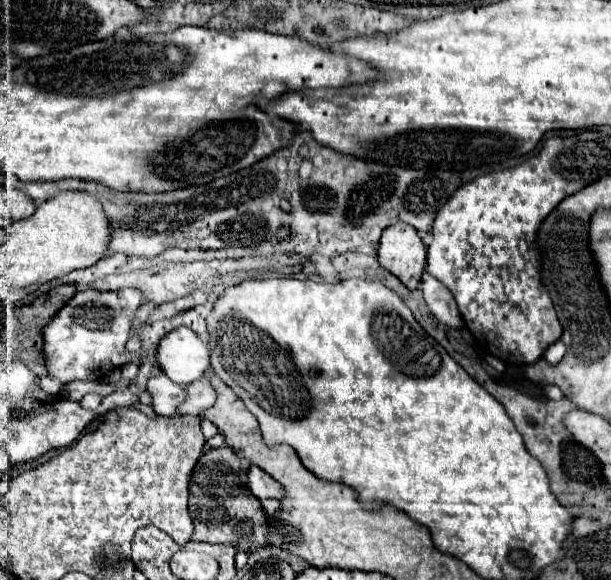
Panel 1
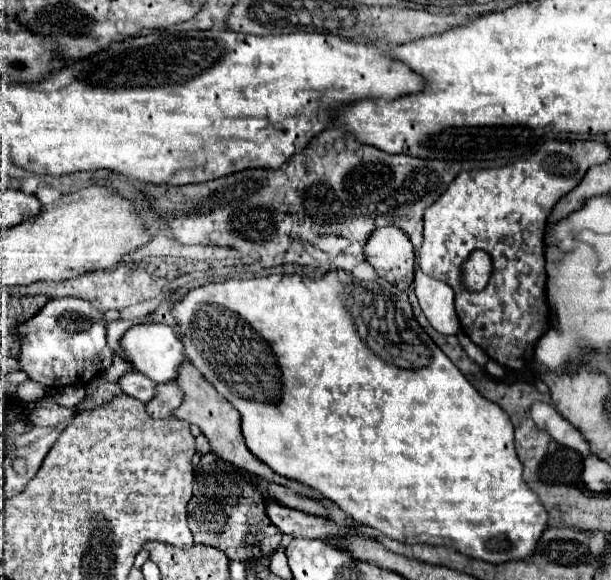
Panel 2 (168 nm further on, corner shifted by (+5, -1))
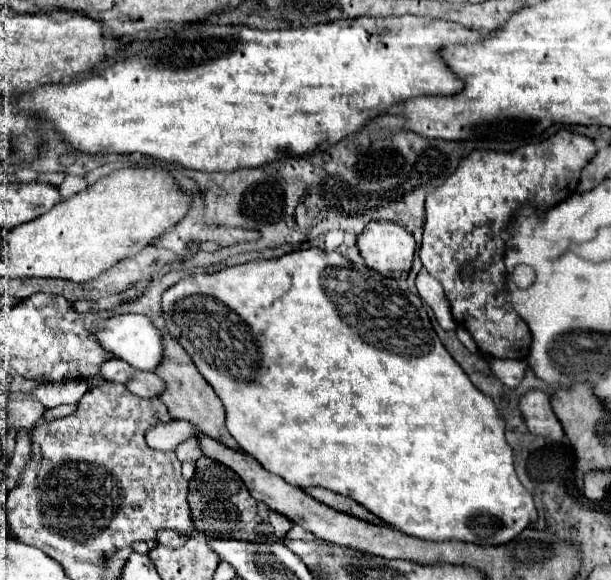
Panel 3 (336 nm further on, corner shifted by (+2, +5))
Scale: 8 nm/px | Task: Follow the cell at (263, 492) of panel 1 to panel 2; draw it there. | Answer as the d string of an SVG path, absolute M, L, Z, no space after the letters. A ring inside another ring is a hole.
M267 483L265 487L265 495L269 499L273 499L275 503L281 503L283 507L291 507L291 509L297 509L297 511L305 511L309 515L327 515L327 511L321 507L321 503L317 503L315 499L309 499L309 497L303 497L283 485L275 485L275 483Z

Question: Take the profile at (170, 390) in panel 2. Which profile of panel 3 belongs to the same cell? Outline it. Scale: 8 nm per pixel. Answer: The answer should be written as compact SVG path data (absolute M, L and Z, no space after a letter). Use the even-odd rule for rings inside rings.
M136 371L132 375L132 381L126 383L128 391L132 391L138 397L150 399L156 397L158 393L164 391L164 381L156 375L156 373L148 373L148 371Z

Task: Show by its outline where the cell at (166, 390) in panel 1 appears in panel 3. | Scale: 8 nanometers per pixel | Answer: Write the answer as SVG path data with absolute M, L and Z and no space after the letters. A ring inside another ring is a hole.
M108 359L100 371L100 375L106 381L116 381L116 383L126 383L132 377L132 373L134 373L134 367L130 367L122 359Z

